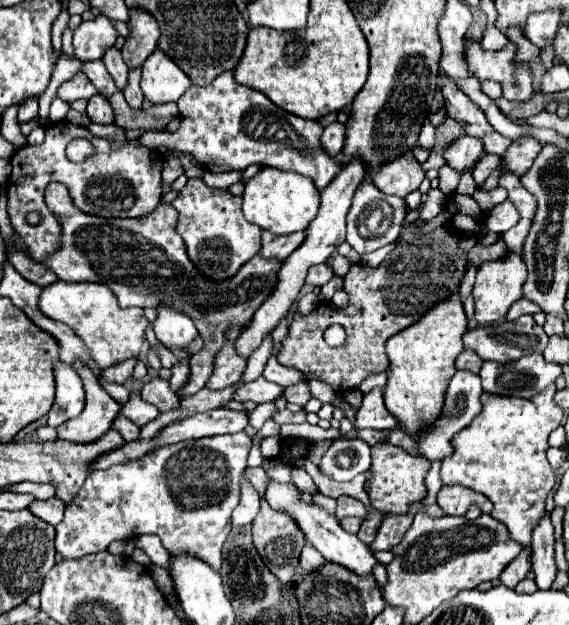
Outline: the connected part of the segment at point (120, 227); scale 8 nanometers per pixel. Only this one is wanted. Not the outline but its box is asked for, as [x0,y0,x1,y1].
[40,182,280,398]

